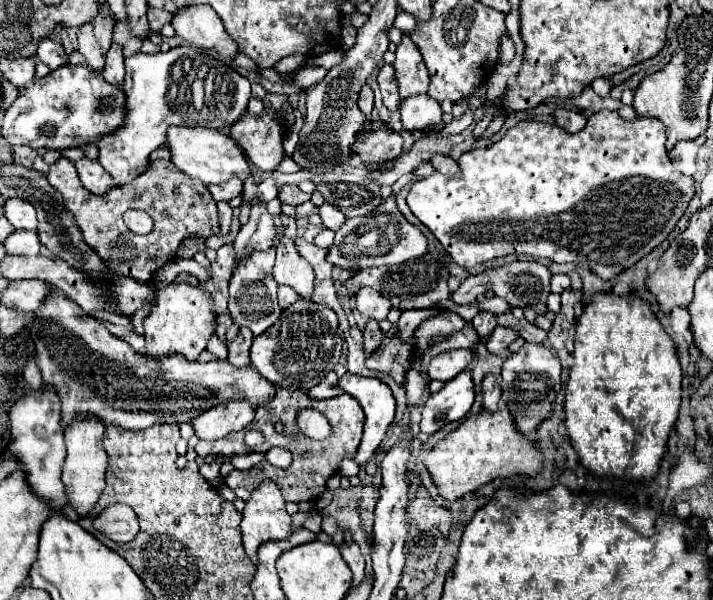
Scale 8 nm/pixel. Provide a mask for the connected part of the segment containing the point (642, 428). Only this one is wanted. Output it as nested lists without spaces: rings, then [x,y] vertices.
[[[594,293],[576,323],[574,365],[566,383],[564,425],[582,465],[594,475],[650,481],[666,451],[668,431],[678,419],[682,369],[672,337],[660,325],[652,305],[634,295]]]

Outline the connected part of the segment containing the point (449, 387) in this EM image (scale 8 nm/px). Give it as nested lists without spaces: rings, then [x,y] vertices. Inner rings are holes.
[[[470,371],[450,379],[438,393],[432,393],[422,409],[420,431],[432,435],[444,425],[462,419],[474,403],[474,383]]]

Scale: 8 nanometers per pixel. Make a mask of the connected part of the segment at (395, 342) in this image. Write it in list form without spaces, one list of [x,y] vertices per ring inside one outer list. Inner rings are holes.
[[[398,337],[384,339],[382,345],[366,359],[366,367],[390,375],[398,385],[404,383],[404,373],[408,369],[412,341],[400,341]]]

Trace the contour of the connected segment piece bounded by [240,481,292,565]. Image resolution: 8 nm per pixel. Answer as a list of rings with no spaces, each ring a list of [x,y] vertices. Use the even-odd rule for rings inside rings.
[[[264,481],[254,489],[242,511],[242,541],[246,555],[258,565],[258,547],[266,541],[284,541],[292,535],[290,515],[284,509],[280,489],[272,481]]]

